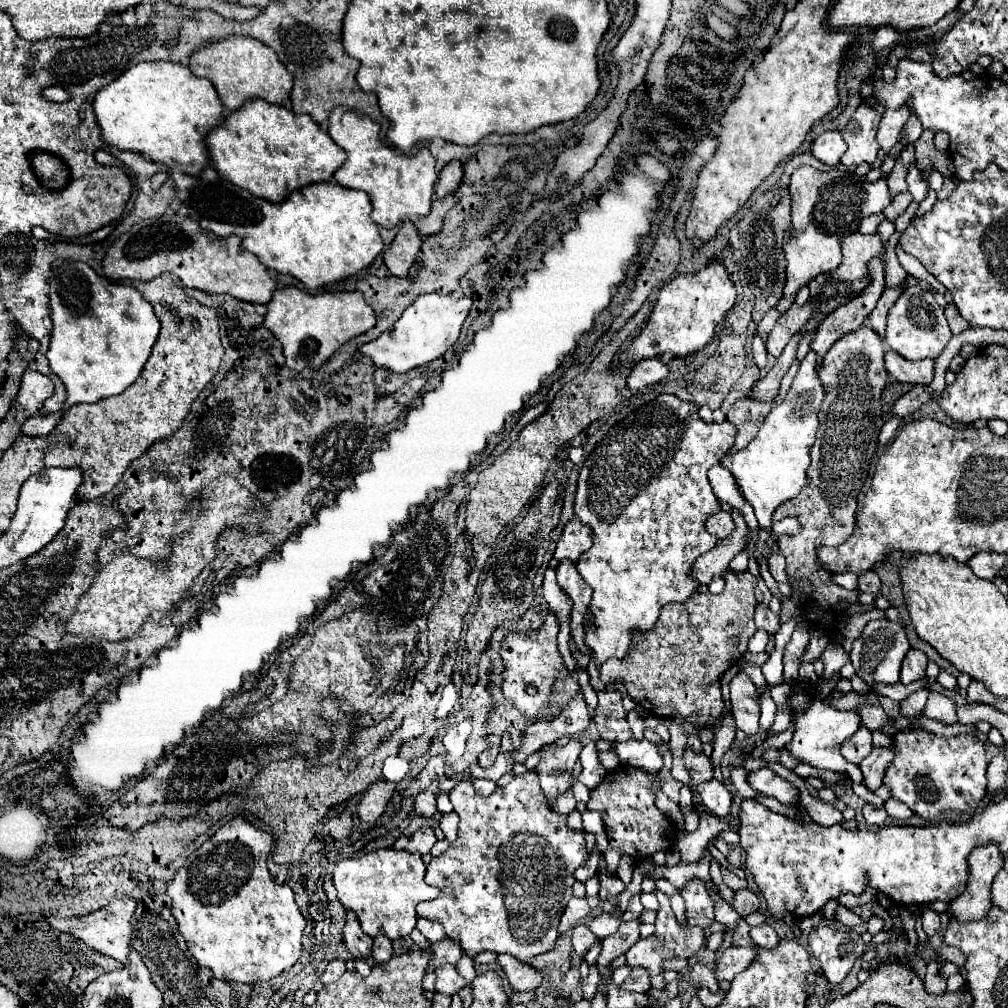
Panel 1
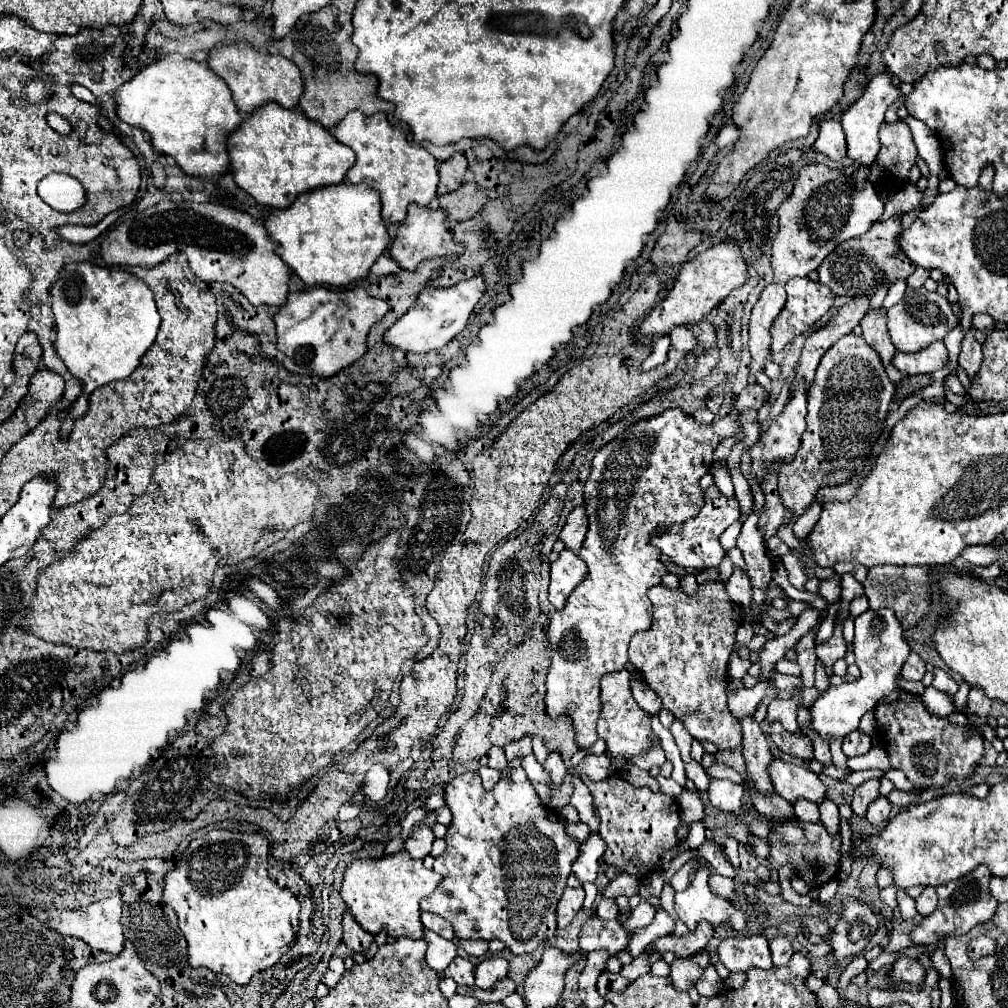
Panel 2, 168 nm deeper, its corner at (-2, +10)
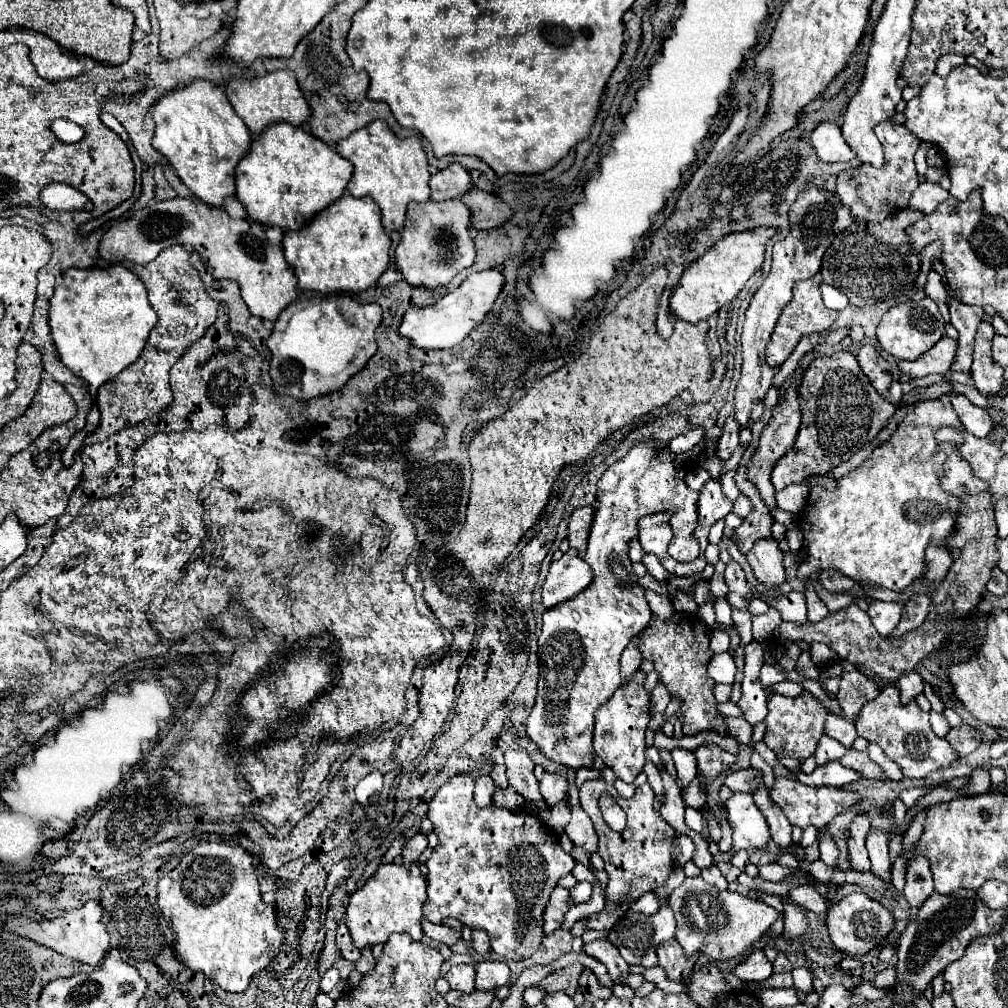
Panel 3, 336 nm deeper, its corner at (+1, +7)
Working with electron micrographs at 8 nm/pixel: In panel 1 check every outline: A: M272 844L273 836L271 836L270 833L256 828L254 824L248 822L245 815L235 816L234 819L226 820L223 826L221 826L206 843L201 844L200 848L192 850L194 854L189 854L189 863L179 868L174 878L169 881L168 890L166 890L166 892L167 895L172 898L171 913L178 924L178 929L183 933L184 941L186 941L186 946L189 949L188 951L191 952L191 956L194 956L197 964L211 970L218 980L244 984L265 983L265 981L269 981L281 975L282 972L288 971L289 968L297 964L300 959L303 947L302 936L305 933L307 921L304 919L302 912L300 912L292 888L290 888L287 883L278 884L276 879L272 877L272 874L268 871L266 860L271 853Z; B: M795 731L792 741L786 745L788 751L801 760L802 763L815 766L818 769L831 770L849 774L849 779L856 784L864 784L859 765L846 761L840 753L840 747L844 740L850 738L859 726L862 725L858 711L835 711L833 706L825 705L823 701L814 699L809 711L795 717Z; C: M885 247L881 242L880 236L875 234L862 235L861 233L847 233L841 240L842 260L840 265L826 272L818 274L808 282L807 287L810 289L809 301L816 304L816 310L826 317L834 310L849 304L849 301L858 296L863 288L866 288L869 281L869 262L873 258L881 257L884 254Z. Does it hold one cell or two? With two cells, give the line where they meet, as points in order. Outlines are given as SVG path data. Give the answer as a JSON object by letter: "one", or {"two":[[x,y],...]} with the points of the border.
{"A":"one","B":"one","C":"one"}

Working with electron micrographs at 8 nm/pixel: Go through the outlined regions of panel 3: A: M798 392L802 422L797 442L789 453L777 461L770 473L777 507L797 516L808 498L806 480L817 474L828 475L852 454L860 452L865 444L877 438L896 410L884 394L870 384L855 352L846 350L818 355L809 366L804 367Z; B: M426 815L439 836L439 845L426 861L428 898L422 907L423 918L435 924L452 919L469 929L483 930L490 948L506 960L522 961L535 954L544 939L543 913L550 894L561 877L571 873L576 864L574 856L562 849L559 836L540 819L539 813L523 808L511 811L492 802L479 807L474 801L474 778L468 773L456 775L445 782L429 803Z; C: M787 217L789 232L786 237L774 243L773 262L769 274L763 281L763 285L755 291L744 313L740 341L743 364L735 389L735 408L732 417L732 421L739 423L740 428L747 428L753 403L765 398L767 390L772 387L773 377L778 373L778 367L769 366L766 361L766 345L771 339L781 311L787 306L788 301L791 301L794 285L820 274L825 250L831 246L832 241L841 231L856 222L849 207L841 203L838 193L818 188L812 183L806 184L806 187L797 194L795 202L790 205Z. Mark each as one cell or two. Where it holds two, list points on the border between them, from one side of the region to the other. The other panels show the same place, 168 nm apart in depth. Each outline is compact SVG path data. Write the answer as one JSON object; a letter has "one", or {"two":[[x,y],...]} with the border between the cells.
{"A":{"two":[[805,480],[789,484],[776,492]]},"B":"one","C":"one"}

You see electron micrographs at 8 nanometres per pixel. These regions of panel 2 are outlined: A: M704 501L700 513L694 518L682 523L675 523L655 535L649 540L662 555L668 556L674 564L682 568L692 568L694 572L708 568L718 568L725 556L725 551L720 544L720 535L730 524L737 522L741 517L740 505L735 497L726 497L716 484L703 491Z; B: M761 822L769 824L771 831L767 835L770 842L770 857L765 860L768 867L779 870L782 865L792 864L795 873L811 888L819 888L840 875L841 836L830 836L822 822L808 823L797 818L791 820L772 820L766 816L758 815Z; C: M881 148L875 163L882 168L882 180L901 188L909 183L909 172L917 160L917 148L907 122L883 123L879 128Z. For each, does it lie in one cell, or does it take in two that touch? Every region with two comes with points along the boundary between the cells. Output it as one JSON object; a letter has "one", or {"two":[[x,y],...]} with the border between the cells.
{"A":"one","B":"one","C":"one"}

